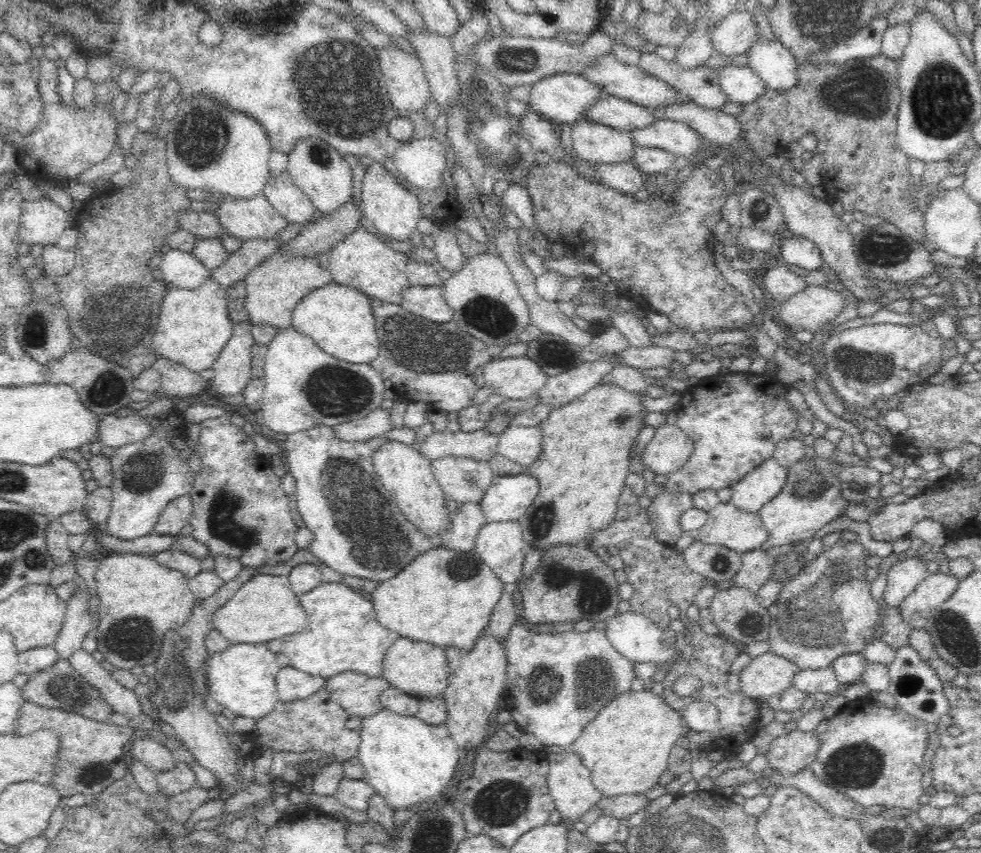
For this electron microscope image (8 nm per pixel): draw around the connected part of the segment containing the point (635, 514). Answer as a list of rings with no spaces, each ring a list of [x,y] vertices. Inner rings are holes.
[[[624,485],[614,520],[606,528],[594,532],[589,545],[598,551],[606,549],[617,551],[624,563],[623,570],[626,573],[627,582],[633,587],[633,593],[629,599],[630,610],[642,613],[658,628],[668,628],[671,621],[668,607],[676,603],[678,618],[686,622],[688,620],[686,610],[694,604],[698,590],[706,584],[706,577],[688,568],[674,545],[665,545],[656,540],[647,513],[640,507],[638,498],[629,485]]]

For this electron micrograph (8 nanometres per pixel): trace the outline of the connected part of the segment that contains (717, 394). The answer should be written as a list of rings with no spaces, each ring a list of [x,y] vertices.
[[[749,372],[743,373],[717,373],[712,377],[705,379],[700,379],[695,385],[690,385],[686,387],[683,394],[678,396],[677,405],[674,408],[678,421],[675,423],[692,439],[693,450],[690,458],[688,458],[684,466],[680,466],[676,472],[672,472],[667,475],[667,480],[662,484],[662,489],[668,489],[668,491],[680,491],[690,493],[690,495],[695,495],[697,492],[711,490],[717,491],[722,490],[722,488],[732,488],[737,482],[740,482],[755,466],[768,460],[773,456],[773,452],[776,448],[776,443],[782,439],[792,439],[792,436],[796,430],[798,430],[798,420],[795,418],[795,412],[791,410],[791,404],[787,401],[785,396],[786,386],[776,378],[776,374],[772,373],[770,375],[766,374],[754,374]]]

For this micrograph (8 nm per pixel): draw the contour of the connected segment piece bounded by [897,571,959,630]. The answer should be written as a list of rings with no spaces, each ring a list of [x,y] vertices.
[[[932,573],[900,604],[900,615],[913,629],[924,630],[928,617],[958,588],[959,580],[952,573]]]

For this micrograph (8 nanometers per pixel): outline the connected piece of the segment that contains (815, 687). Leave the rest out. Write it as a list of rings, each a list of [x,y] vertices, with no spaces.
[[[831,666],[820,670],[799,670],[794,675],[791,686],[806,695],[814,692],[841,692],[841,684]]]

